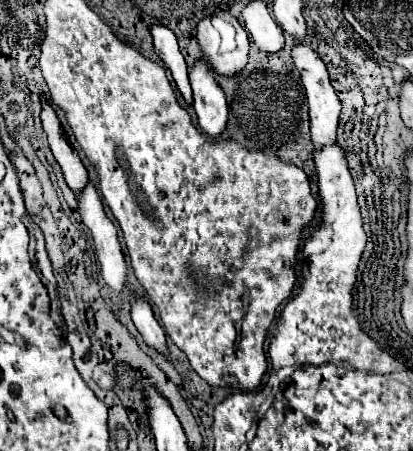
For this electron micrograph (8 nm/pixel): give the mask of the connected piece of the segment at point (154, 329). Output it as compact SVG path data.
M134 299L132 301L132 321L138 329L138 333L142 335L144 343L154 349L156 353L168 357L168 347L166 347L166 333L160 327L160 323L156 321L152 307L144 301L144 299Z

